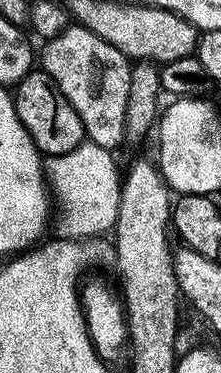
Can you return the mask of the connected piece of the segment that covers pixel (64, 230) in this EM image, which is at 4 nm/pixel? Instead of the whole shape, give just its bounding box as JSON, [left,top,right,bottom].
[47,141,123,240]

